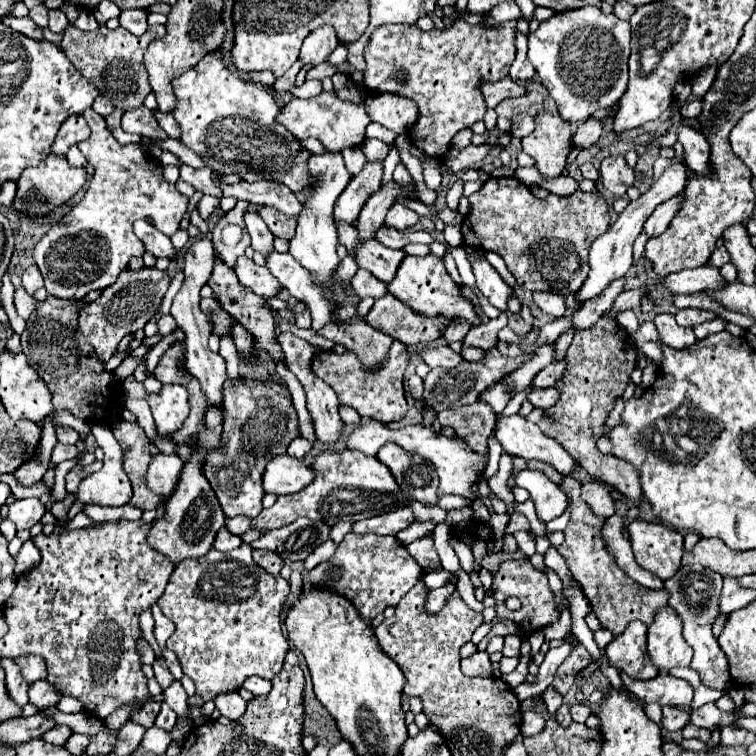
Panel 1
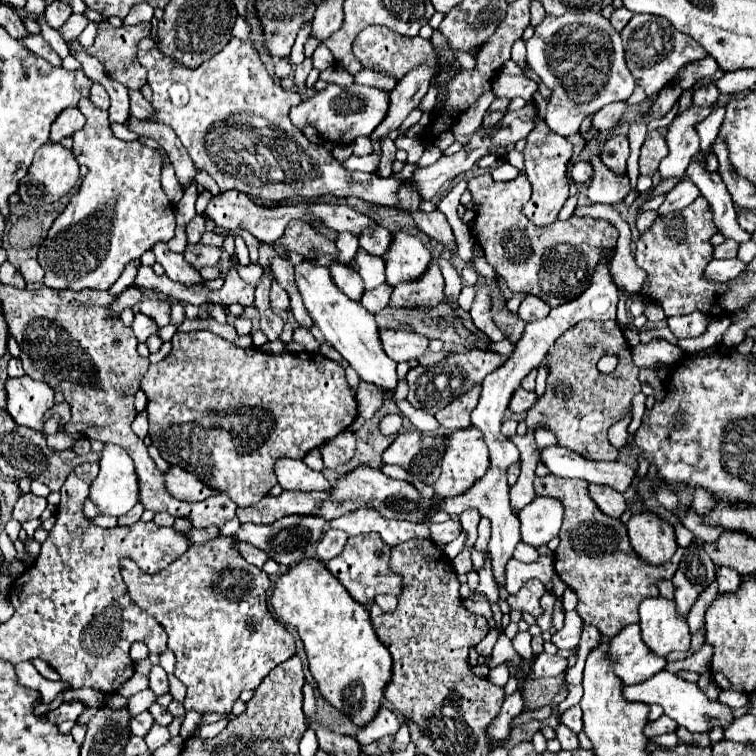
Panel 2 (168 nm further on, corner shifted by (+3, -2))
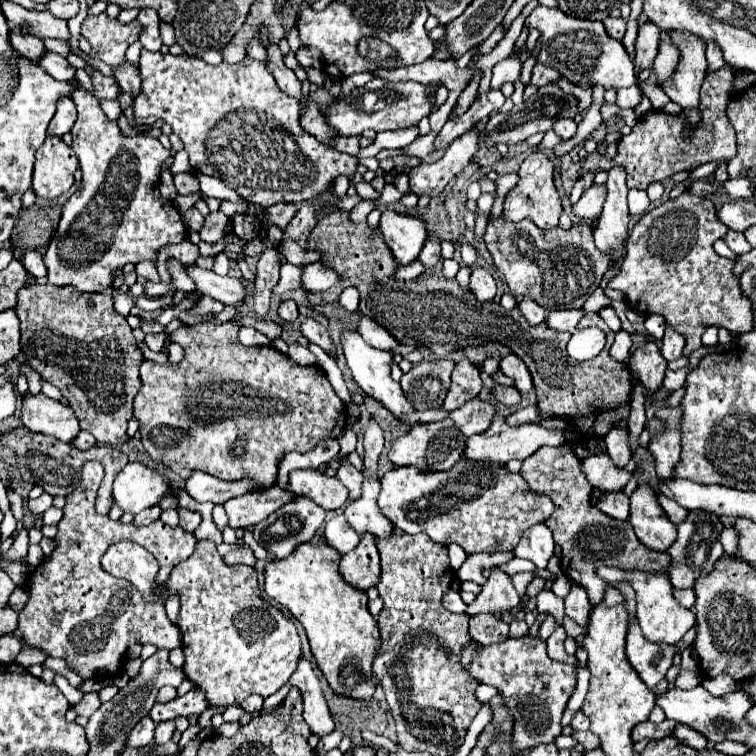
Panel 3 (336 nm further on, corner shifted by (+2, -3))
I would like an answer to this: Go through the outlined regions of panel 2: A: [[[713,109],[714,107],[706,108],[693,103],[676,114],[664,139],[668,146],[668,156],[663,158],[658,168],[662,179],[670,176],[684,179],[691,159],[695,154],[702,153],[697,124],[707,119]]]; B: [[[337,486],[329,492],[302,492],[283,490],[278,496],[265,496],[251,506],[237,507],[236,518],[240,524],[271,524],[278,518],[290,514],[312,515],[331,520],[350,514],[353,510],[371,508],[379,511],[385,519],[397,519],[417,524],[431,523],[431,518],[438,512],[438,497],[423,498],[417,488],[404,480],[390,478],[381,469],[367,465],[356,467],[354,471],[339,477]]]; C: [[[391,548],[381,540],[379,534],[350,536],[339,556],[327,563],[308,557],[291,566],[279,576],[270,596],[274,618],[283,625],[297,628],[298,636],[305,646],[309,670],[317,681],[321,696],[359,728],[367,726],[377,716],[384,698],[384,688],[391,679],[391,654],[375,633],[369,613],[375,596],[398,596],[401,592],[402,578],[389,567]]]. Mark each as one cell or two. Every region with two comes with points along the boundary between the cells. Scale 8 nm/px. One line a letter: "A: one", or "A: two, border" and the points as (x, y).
A: one
B: one
C: two, border (326, 563), (326, 569), (346, 591), (360, 604), (368, 607)

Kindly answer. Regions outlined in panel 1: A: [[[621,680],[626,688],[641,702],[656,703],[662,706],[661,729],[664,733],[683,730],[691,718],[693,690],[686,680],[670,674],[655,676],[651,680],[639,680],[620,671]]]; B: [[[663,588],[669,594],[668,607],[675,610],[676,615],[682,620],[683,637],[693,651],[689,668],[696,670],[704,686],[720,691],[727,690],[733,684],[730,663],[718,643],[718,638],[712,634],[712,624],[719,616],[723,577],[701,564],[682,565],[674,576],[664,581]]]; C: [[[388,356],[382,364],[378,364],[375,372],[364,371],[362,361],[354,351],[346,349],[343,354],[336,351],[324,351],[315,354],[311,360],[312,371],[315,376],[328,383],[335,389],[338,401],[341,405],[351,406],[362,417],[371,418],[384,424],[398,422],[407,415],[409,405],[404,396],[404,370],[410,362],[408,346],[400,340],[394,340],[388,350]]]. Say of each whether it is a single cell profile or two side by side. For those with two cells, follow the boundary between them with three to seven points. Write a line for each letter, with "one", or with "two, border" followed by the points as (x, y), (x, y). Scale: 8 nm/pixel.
A: two, border (662, 706), (679, 707), (690, 713)
B: one
C: one

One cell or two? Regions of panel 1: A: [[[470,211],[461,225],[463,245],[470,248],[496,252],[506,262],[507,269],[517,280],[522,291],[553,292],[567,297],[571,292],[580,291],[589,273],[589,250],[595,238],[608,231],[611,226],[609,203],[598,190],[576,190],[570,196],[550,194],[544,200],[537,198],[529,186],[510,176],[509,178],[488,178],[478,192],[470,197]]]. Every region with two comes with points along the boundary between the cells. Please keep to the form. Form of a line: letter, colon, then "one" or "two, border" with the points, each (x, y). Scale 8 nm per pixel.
A: one

